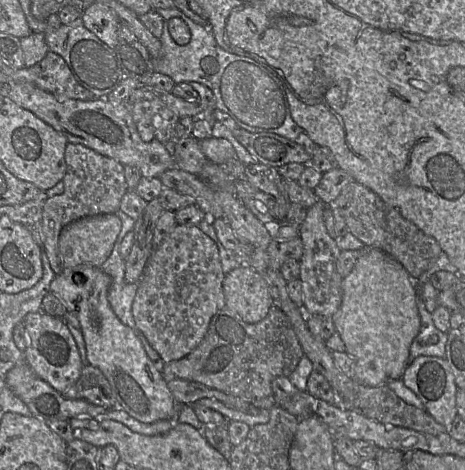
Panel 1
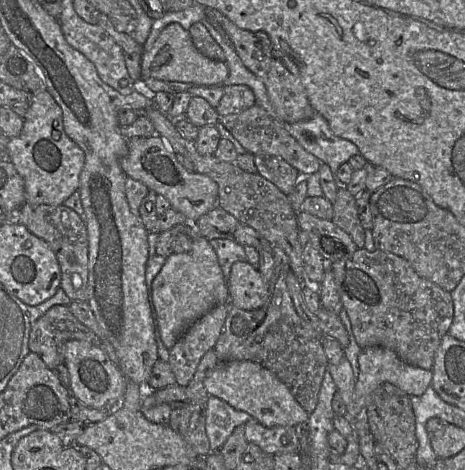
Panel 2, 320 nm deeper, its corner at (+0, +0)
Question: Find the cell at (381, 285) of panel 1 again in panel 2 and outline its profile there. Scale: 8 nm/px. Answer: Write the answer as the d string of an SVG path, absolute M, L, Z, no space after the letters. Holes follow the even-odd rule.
M381 347L362 349L358 357L359 374L354 390L354 406L359 414L369 404L369 397L382 384L391 383L409 396L421 396L432 382L432 371L415 367L403 362L395 352Z

